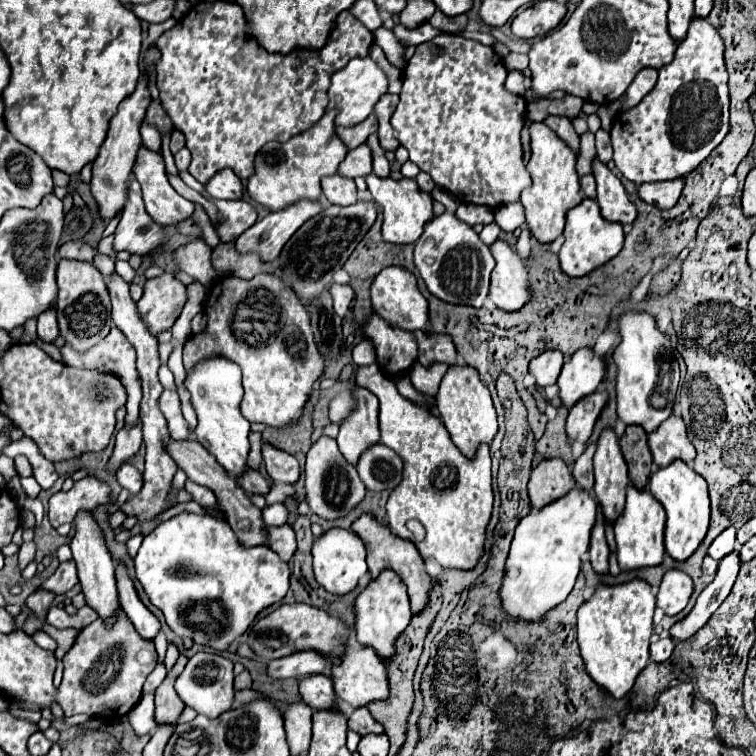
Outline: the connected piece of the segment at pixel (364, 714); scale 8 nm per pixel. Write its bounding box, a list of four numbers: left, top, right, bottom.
[348,708,384,736]

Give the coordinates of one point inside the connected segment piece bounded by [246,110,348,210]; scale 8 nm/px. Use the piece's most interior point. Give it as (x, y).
(282, 176)

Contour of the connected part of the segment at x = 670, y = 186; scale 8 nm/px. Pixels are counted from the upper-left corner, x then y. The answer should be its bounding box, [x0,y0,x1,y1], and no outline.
[638,180,684,210]

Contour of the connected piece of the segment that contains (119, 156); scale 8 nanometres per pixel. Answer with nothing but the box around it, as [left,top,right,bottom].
[90,74,150,222]

